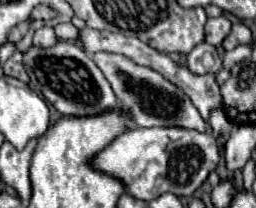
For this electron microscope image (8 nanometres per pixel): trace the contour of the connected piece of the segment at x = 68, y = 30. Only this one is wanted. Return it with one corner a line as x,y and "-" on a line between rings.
70,22
56,24
56,26
54,26
54,32
56,32
56,36
58,36
60,40
76,40
76,36
78,36
76,28
74,28

